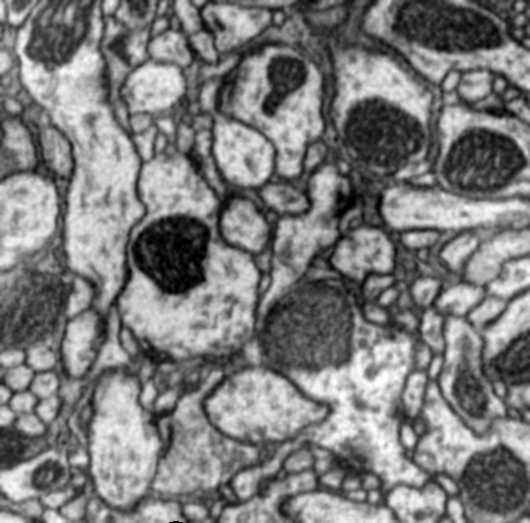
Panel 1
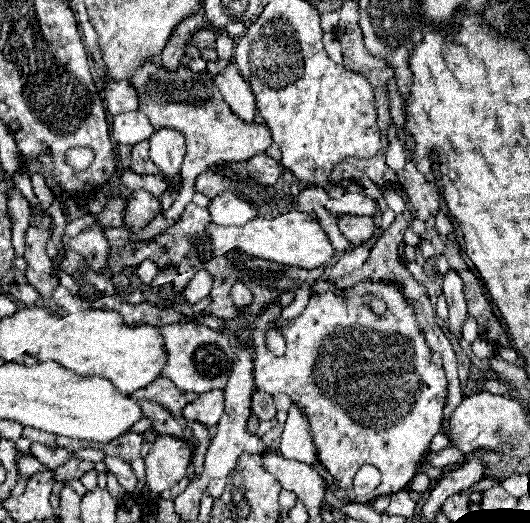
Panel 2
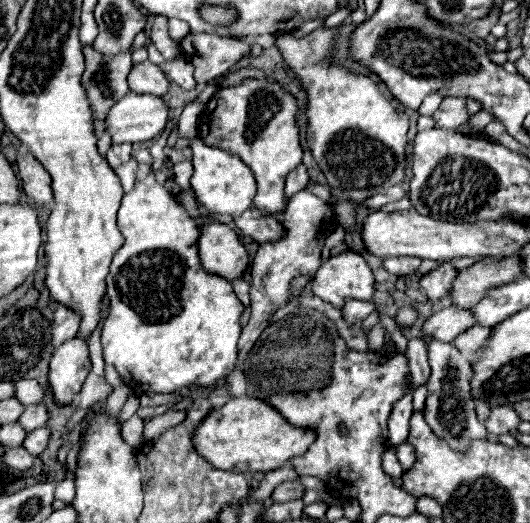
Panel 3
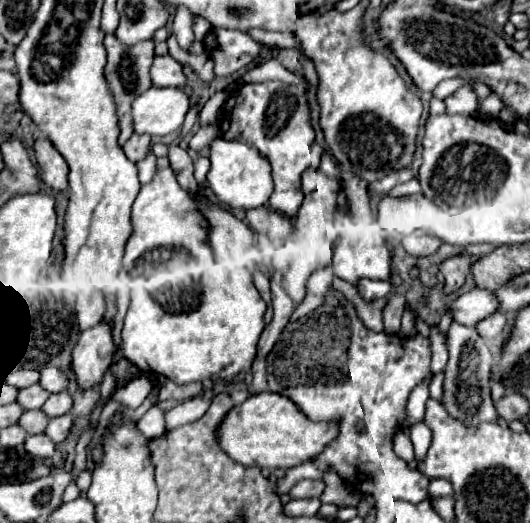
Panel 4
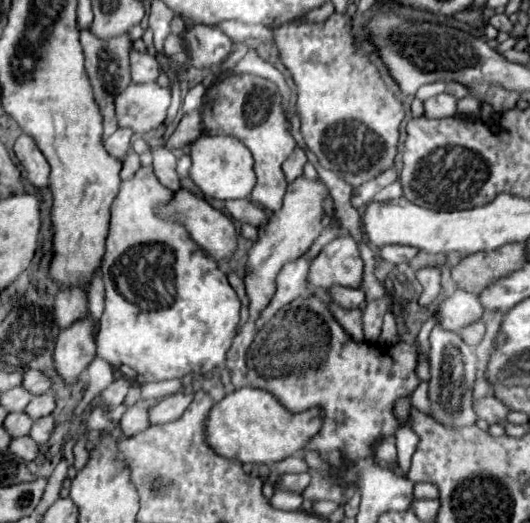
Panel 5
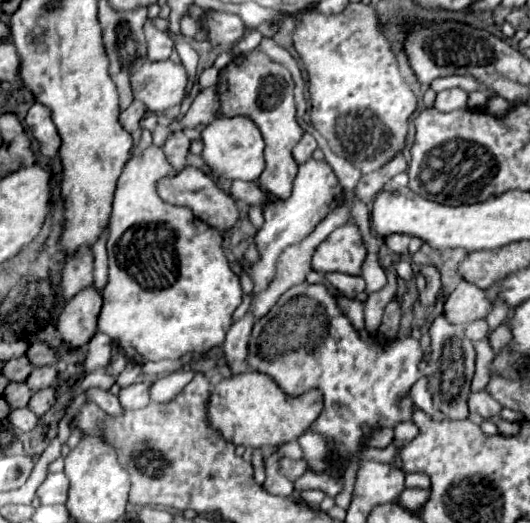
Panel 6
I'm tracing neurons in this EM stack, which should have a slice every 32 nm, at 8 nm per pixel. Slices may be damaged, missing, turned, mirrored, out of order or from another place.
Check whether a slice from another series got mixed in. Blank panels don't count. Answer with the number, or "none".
2

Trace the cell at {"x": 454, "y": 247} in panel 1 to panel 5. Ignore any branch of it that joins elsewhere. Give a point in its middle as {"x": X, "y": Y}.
{"x": 431, "y": 277}

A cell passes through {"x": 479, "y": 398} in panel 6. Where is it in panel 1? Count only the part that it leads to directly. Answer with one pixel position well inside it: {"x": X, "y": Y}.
{"x": 526, "y": 396}

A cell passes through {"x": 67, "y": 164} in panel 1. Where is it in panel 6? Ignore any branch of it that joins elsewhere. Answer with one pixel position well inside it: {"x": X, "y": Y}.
{"x": 39, "y": 120}

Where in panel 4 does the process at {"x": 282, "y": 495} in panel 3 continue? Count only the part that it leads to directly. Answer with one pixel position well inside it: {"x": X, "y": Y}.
{"x": 306, "y": 488}

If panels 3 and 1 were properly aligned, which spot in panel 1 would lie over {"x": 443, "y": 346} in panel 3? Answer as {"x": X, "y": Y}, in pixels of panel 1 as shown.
{"x": 461, "y": 319}

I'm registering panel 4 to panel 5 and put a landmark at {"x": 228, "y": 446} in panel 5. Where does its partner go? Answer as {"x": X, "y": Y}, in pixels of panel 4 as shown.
{"x": 248, "y": 450}

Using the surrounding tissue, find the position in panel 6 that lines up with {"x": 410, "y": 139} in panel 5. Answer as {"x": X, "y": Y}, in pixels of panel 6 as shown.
{"x": 421, "y": 131}

